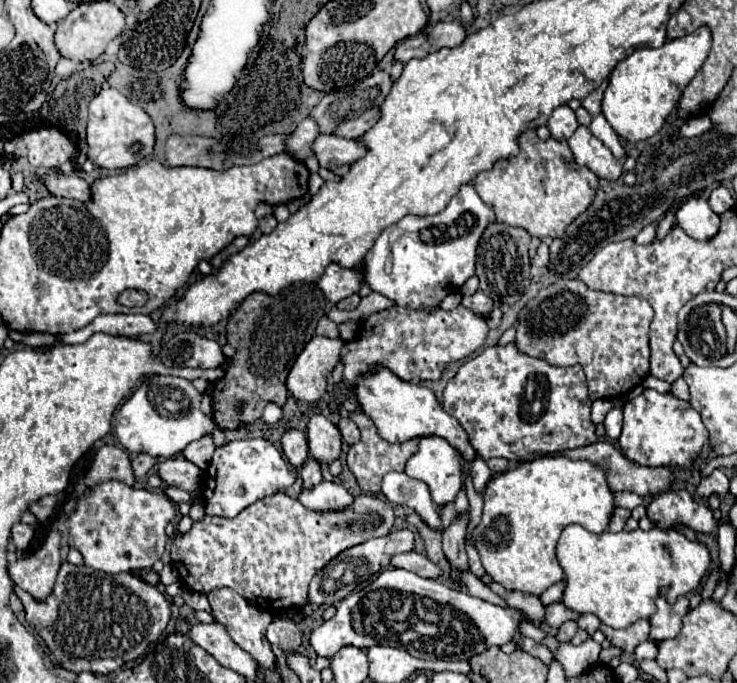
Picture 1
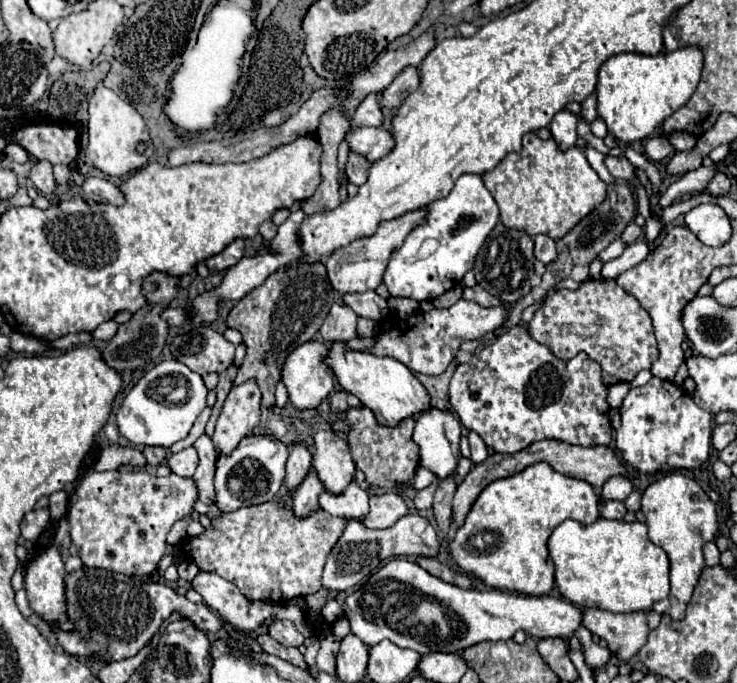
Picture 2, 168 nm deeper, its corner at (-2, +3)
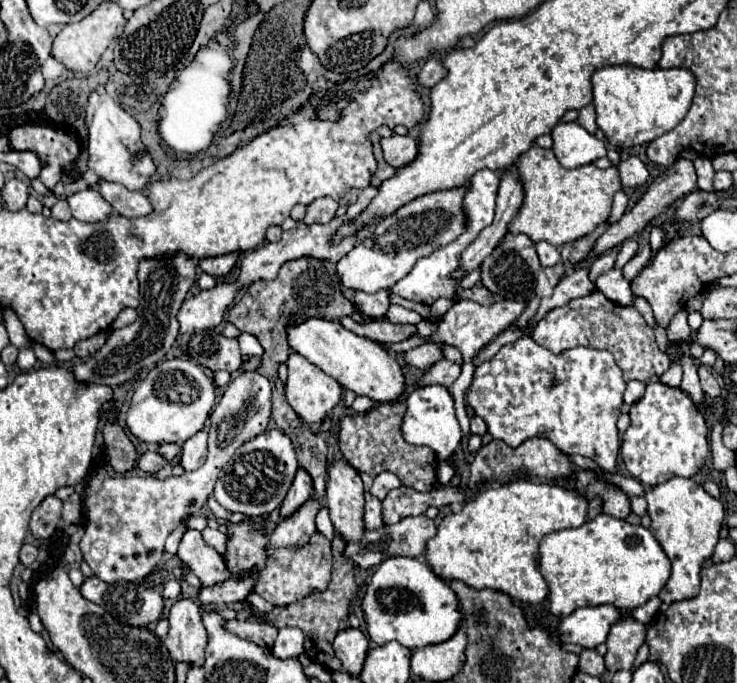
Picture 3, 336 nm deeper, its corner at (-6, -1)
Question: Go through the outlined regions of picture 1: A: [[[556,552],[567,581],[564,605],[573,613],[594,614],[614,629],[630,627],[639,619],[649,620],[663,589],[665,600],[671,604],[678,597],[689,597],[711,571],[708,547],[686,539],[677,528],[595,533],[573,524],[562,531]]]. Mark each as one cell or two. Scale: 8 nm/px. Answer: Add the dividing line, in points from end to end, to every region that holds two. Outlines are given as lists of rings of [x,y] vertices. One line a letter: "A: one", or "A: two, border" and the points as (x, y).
A: one

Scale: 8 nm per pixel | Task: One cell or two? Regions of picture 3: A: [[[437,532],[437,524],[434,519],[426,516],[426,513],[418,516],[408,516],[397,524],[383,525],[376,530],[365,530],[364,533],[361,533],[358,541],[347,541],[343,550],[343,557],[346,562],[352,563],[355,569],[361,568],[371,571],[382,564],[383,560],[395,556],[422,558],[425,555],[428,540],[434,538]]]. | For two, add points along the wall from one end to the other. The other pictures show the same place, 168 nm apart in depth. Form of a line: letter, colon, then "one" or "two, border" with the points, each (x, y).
A: one

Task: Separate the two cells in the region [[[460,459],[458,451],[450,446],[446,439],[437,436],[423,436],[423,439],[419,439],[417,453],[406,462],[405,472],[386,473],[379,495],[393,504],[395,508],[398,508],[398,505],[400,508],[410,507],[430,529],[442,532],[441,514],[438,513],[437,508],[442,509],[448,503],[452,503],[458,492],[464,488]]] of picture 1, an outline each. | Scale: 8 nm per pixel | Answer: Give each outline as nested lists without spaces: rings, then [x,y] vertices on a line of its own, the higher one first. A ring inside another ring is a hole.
[[[423,436],[419,439],[418,451],[412,455],[405,465],[405,473],[412,479],[418,479],[426,483],[430,493],[432,502],[437,508],[444,508],[448,503],[452,503],[458,492],[464,488],[462,485],[462,471],[460,468],[460,454],[446,439],[437,436]]]
[[[405,472],[386,473],[380,486],[379,495],[395,508],[410,507],[430,529],[443,531],[441,514],[432,502],[431,493],[423,481],[408,477]]]

